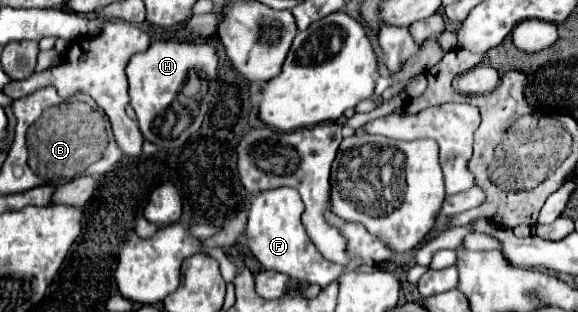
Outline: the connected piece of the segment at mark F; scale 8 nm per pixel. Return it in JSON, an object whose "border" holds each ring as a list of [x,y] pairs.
{"border":[[[275,188],[269,192],[259,192],[251,198],[251,208],[247,214],[247,228],[243,232],[243,240],[249,252],[253,254],[253,258],[257,258],[257,262],[265,270],[285,272],[297,278],[299,282],[319,284],[321,288],[327,288],[341,274],[341,268],[323,260],[315,252],[313,244],[309,244],[305,228],[299,222],[301,212],[303,212],[303,202],[297,196],[297,190],[293,188],[281,188],[281,190]]]}

